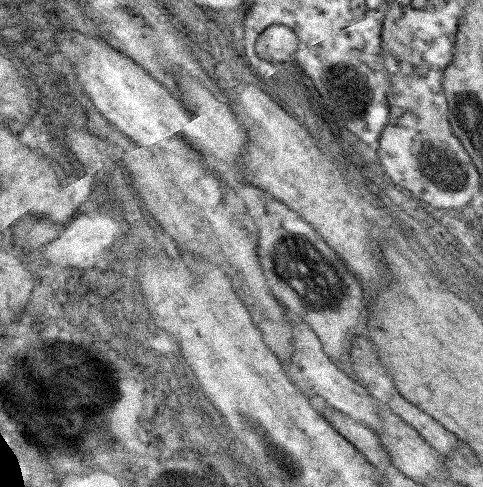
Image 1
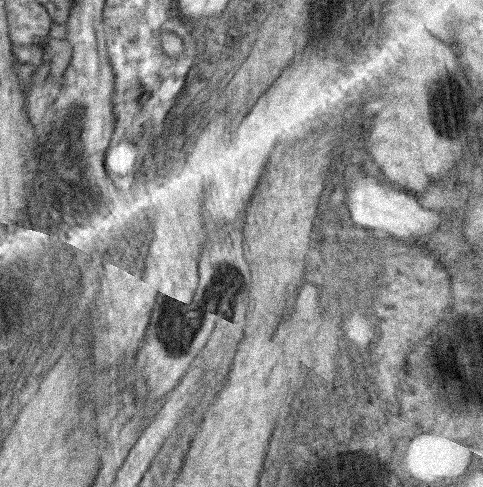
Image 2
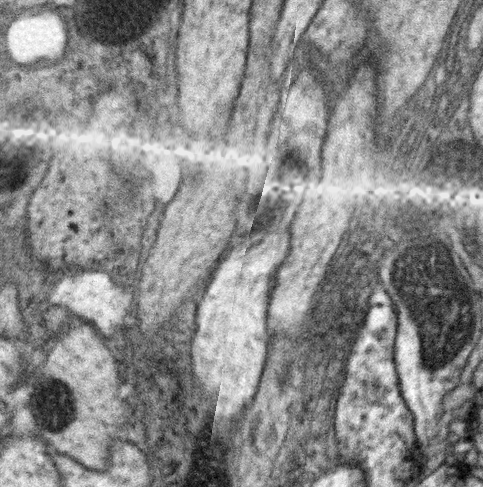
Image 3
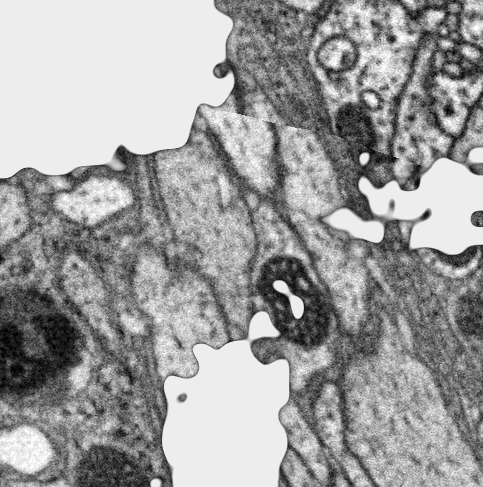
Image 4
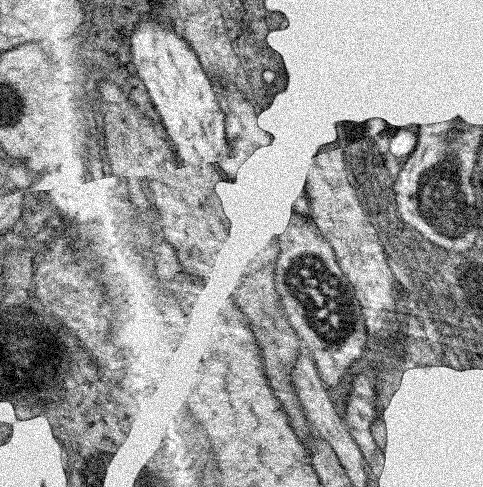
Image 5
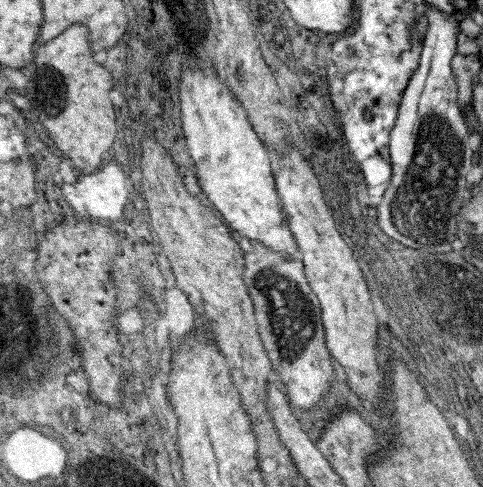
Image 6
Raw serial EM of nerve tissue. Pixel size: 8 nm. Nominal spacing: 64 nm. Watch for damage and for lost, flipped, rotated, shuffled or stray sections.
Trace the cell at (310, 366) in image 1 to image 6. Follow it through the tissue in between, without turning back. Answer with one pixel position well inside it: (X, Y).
(311, 466)

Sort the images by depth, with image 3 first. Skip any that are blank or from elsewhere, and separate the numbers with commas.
3, 6, 2, 5, 4, 1

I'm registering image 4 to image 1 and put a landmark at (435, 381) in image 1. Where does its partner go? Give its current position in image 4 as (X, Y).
(382, 440)

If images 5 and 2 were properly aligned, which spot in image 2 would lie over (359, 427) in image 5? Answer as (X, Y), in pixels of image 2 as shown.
(131, 431)

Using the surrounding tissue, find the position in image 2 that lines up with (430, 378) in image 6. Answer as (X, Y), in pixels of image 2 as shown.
(34, 375)

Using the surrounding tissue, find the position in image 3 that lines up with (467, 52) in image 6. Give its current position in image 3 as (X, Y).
(458, 424)

